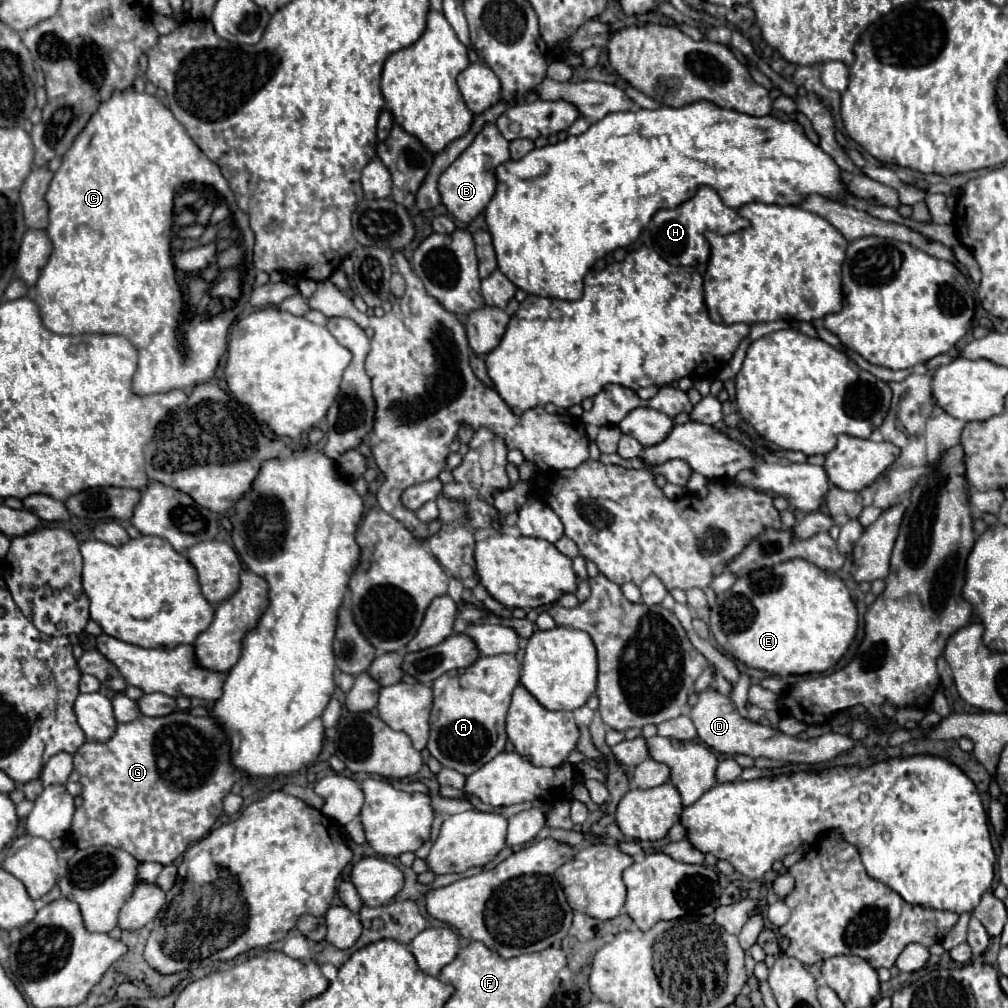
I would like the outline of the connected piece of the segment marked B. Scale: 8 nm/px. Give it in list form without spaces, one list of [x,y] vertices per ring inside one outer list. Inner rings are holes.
[[[485,124],[481,136],[477,136],[477,140],[473,140],[473,144],[439,176],[437,190],[441,194],[441,202],[457,222],[469,224],[477,214],[483,212],[495,188],[493,168],[497,168],[497,164],[503,164],[505,160],[509,160],[509,142],[501,136],[495,124]]]

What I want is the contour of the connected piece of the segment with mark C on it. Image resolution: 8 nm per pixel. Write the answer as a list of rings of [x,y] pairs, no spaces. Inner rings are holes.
[[[125,88],[125,90],[115,90],[111,94],[109,100],[101,102],[97,112],[89,118],[87,126],[79,132],[79,136],[73,140],[71,148],[63,154],[63,162],[59,166],[59,170],[53,174],[53,180],[49,184],[49,190],[45,194],[47,200],[47,208],[49,208],[49,226],[47,226],[47,236],[53,244],[53,252],[49,256],[49,262],[45,264],[37,286],[35,286],[35,302],[39,306],[41,312],[41,320],[43,324],[57,334],[119,334],[125,336],[127,340],[131,340],[139,352],[139,366],[137,372],[133,376],[133,392],[137,392],[139,396],[145,394],[157,394],[157,392],[169,392],[169,390],[185,390],[189,386],[195,384],[203,384],[207,380],[213,378],[215,368],[223,356],[223,352],[227,350],[227,332],[231,322],[235,320],[235,316],[239,314],[239,308],[233,310],[225,310],[221,314],[217,314],[215,318],[205,318],[205,320],[183,320],[183,300],[181,300],[181,288],[177,284],[175,278],[175,268],[173,268],[173,260],[171,260],[171,226],[173,226],[173,198],[175,198],[175,188],[181,186],[183,182],[199,182],[199,184],[211,184],[215,186],[215,190],[219,194],[225,196],[237,224],[245,224],[239,226],[241,232],[247,236],[249,234],[249,222],[245,212],[241,212],[235,204],[235,196],[227,184],[227,180],[223,178],[219,166],[215,162],[211,162],[201,150],[199,146],[191,140],[191,136],[187,134],[185,126],[181,122],[177,122],[177,118],[173,116],[173,112],[157,98],[151,96],[147,92],[139,92],[137,88]]]

